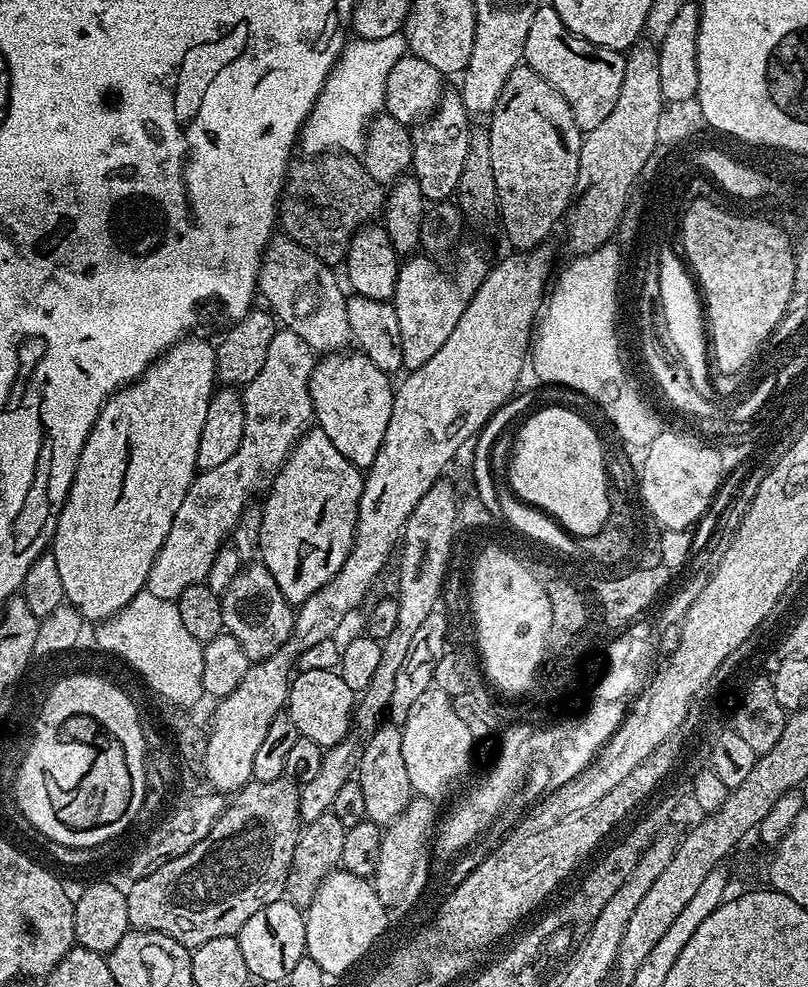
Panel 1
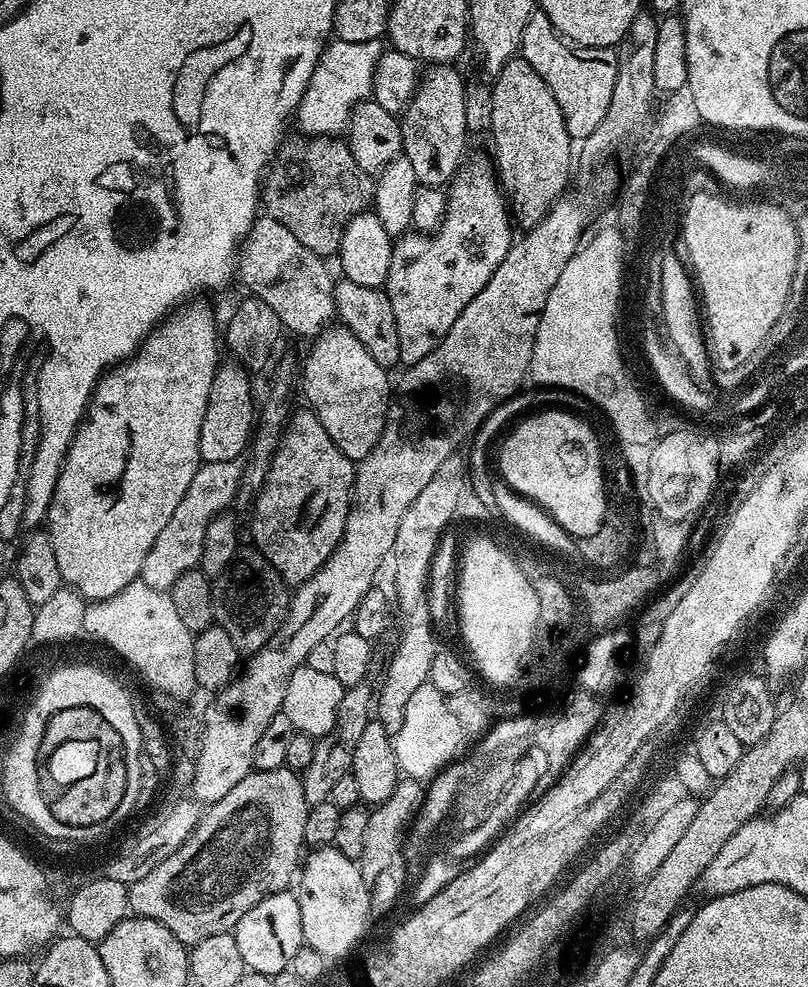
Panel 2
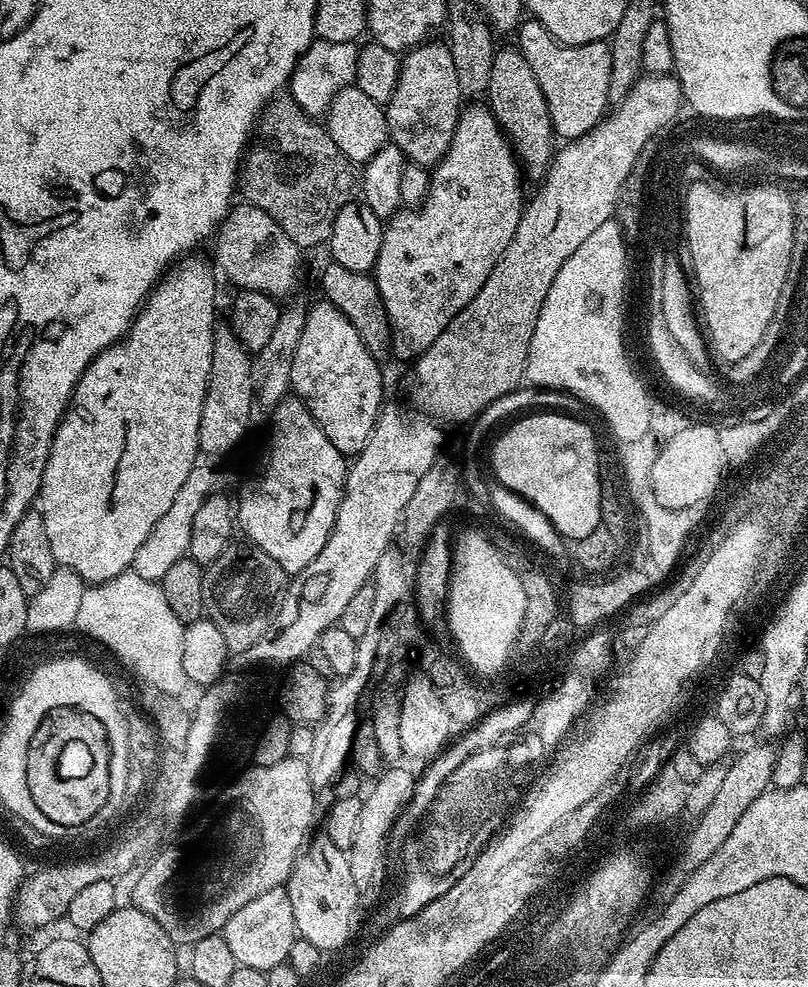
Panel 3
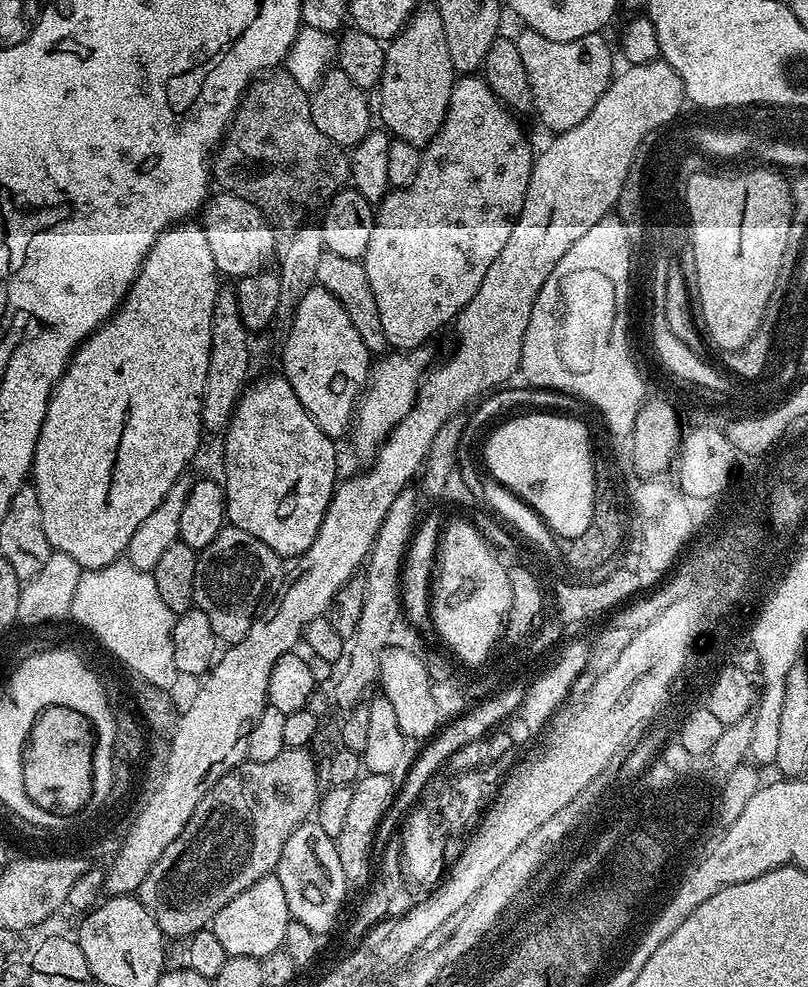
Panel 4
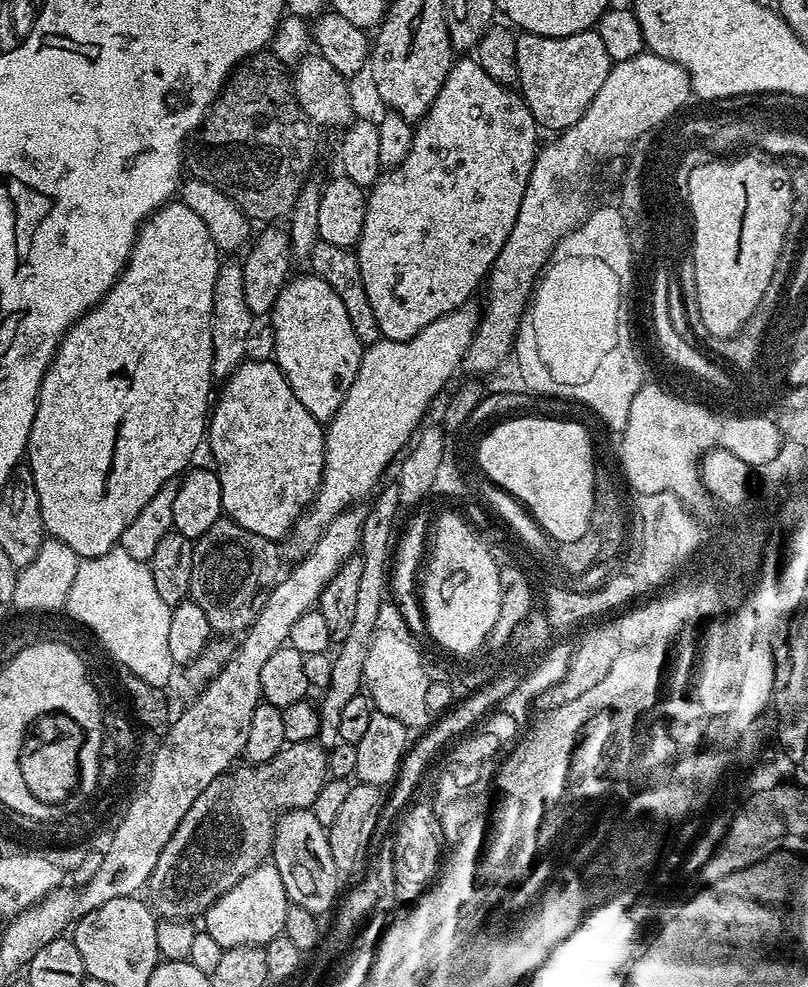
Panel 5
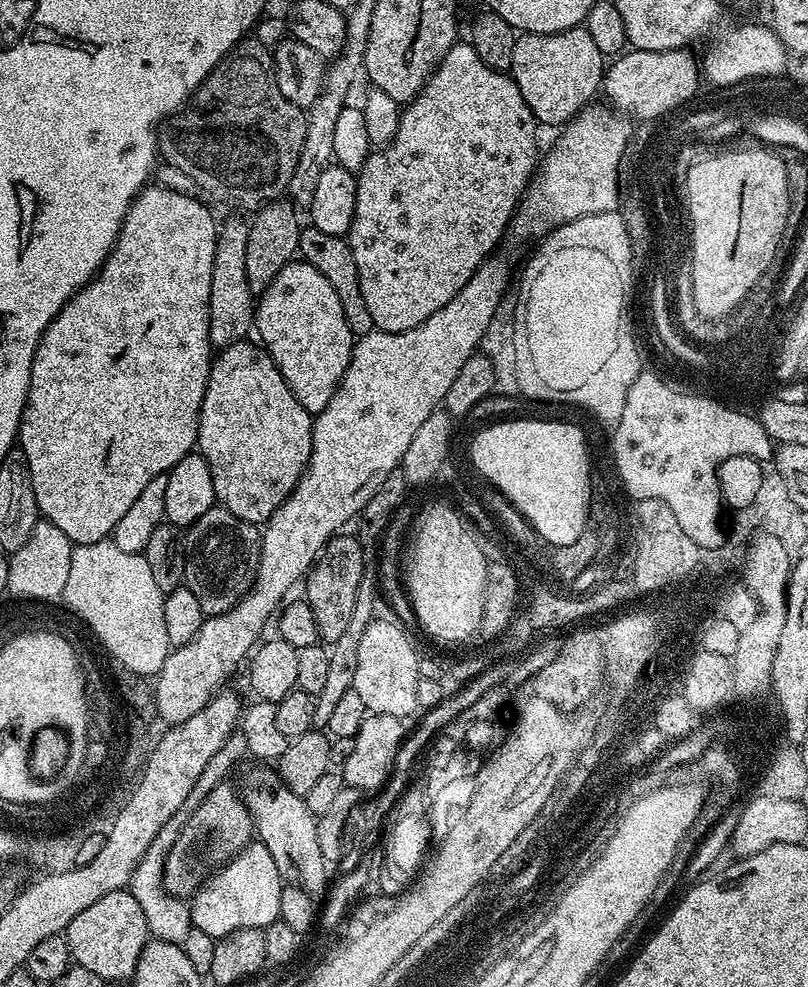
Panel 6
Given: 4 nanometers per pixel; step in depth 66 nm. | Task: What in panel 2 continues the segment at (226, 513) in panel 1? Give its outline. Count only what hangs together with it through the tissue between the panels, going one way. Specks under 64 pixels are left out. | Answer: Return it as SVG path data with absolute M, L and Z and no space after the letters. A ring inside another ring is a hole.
M240 460L230 462L214 462L213 464L201 463L200 469L190 478L190 486L186 486L186 494L182 494L182 502L170 517L170 522L162 529L162 534L154 538L154 546L146 554L142 562L139 579L146 586L154 586L154 590L168 592L174 582L186 570L197 567L202 558L206 526L221 514L227 513L232 504L232 499L237 499L242 479L242 464Z

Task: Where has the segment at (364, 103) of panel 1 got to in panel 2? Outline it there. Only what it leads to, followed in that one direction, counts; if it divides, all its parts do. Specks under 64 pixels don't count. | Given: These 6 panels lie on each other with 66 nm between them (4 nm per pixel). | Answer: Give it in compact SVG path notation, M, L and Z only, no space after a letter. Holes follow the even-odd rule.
M333 39L325 47L316 63L314 74L302 94L302 102L296 108L294 124L301 128L305 137L339 137L348 127L352 109L361 100L372 95L372 79L376 64L380 60L382 44L380 40L370 42L342 42Z

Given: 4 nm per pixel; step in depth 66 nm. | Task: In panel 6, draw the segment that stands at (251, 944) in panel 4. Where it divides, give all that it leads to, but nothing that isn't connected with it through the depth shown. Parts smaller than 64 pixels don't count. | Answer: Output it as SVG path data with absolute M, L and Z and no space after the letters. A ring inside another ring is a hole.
M253 842L229 860L223 868L208 877L190 900L192 927L217 938L240 932L243 928L261 930L280 918L280 895L286 887L274 866L270 850L259 842Z

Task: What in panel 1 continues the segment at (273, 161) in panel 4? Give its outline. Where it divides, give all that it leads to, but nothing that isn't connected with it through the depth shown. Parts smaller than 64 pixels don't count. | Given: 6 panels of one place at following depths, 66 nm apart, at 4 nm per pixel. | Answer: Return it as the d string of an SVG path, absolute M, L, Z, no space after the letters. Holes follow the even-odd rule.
M325 154L315 162L308 162L312 164L296 164L293 163L289 167L288 175L286 177L286 191L283 193L280 201L280 207L278 209L278 224L282 229L285 228L287 239L294 241L295 244L301 244L306 250L310 250L310 254L314 254L320 260L324 261L329 266L336 266L336 263L343 261L348 255L348 244L352 240L352 235L359 230L359 228L365 227L369 222L381 215L384 211L384 201L386 199L385 185L379 184L374 178L370 178L370 174L364 169L363 163L357 157L347 154Z

